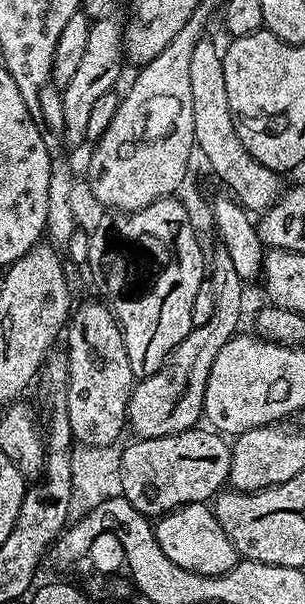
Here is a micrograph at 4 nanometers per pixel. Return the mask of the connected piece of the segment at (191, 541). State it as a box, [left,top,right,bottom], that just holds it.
[154,503,238,574]

